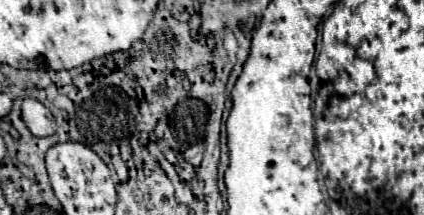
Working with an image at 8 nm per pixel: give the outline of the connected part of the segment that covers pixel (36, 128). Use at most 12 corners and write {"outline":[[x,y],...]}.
{"outline":[[23,101],[23,121],[35,137],[55,133],[51,111]]}

